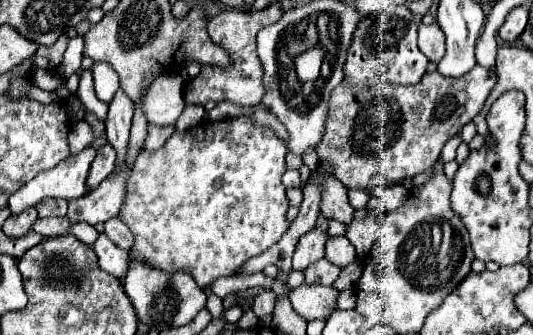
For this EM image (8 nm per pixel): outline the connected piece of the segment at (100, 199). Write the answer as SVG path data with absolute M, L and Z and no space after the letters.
M130 166L130 170L126 170L126 174L118 174L118 178L114 178L114 174L112 174L110 178L106 178L106 182L102 182L90 194L70 200L68 212L66 212L68 222L70 224L86 222L86 224L94 226L94 224L100 224L100 222L106 222L106 220L118 216L122 210L126 180L128 180L130 172L132 172L132 166Z

